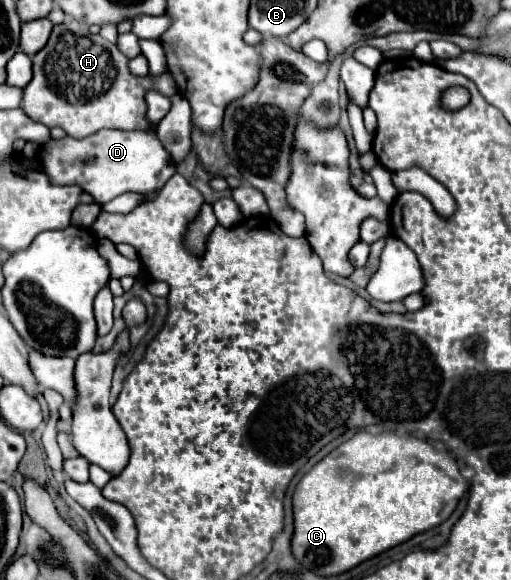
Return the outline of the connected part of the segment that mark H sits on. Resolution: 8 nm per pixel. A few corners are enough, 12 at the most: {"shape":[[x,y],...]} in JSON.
{"shape":[[76,20],[32,58],[22,110],[72,138],[148,130],[178,92]]}

